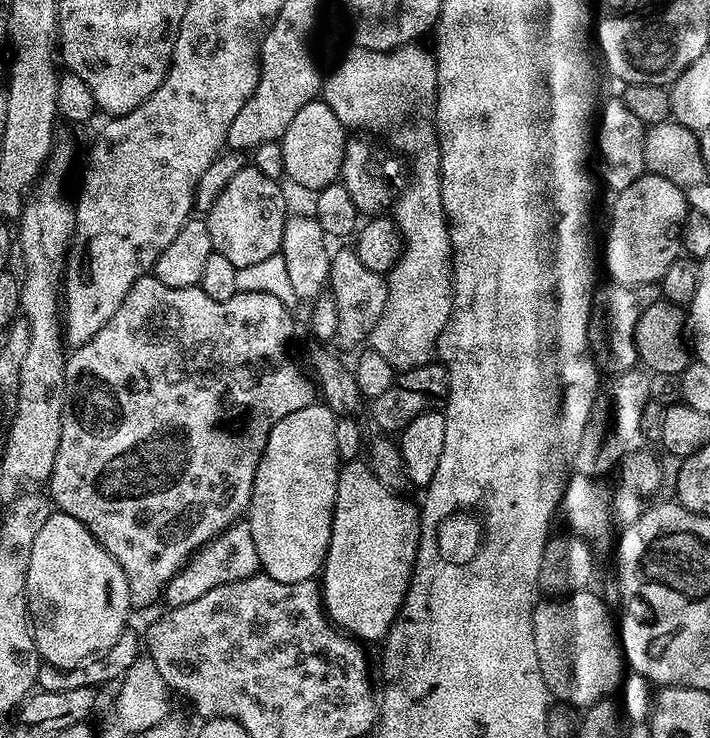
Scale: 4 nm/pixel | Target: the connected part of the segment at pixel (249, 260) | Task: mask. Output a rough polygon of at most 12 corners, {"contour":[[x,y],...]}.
{"contour":[[246,166],[206,213],[212,250],[236,268],[279,253],[290,210]]}

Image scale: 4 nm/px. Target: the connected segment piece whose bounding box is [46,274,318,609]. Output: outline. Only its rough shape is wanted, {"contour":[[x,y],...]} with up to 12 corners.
{"contour":[[138,278],[46,488],[137,609],[317,399],[289,305]]}

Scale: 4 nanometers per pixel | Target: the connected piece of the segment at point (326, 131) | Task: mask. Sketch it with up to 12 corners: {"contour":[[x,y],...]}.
{"contour":[[323,99],[280,139],[284,176],[309,194],[337,183],[349,139]]}

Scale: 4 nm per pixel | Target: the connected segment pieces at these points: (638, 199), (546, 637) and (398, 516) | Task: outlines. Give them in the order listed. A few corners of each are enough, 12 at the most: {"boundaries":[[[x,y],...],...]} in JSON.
{"boundaries":[[[645,174],[615,193],[602,268],[655,285],[682,254],[685,189]],[[592,590],[532,609],[549,693],[573,709],[626,675],[617,621]],[[363,459],[340,469],[322,569],[328,619],[383,641],[420,508]]]}

